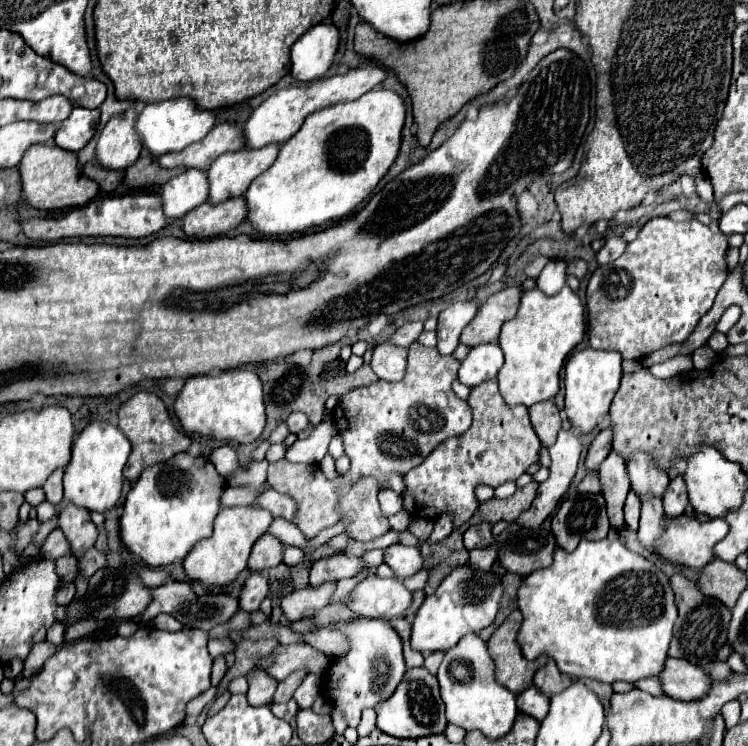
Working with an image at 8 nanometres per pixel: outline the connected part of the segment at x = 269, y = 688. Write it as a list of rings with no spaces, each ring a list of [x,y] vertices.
[[[252,668],[246,674],[246,678],[248,678],[248,692],[246,692],[248,704],[250,706],[268,706],[276,692],[278,680],[260,668]]]

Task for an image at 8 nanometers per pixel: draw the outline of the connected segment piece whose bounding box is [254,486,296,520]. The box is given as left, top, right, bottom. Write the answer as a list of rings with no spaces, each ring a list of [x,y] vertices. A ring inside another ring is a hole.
[[[266,486],[266,492],[262,492],[254,506],[260,506],[260,508],[266,508],[272,512],[272,516],[282,516],[286,520],[292,520],[294,518],[294,512],[296,512],[296,504],[292,498],[288,498],[286,494],[280,494],[276,492],[274,488]]]

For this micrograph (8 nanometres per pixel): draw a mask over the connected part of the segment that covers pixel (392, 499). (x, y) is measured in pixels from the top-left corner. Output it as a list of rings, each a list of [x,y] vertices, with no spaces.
[[[380,490],[378,500],[380,500],[380,510],[384,516],[392,516],[402,510],[402,496],[392,490]]]

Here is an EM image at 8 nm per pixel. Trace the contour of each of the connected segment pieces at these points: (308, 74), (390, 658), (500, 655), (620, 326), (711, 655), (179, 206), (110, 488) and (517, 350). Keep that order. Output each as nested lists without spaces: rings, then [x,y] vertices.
[[[318,24],[310,28],[292,46],[290,74],[300,82],[312,82],[322,78],[332,66],[338,42],[340,34],[334,24]]]
[[[356,618],[346,622],[330,622],[328,628],[340,630],[344,638],[350,640],[350,650],[346,656],[330,662],[322,680],[322,694],[326,694],[326,698],[342,712],[346,724],[356,728],[362,710],[374,708],[378,702],[386,700],[400,684],[406,672],[402,640],[386,618]]]
[[[514,610],[502,626],[494,630],[488,640],[488,650],[496,666],[496,680],[514,694],[532,686],[532,678],[540,666],[546,664],[546,656],[526,660],[516,646],[516,634],[522,622],[522,614]]]
[[[668,216],[650,218],[642,226],[638,238],[626,246],[626,252],[616,262],[600,266],[588,282],[586,308],[590,346],[596,350],[616,350],[622,358],[642,360],[668,344],[684,342],[698,326],[700,318],[712,308],[714,298],[728,276],[726,250],[726,236],[712,232],[698,220],[674,222]]]
[[[674,574],[670,578],[670,586],[672,586],[672,592],[676,594],[678,620],[676,620],[676,626],[672,632],[668,656],[684,658],[684,660],[692,662],[694,666],[704,668],[710,662],[714,662],[718,650],[726,644],[726,632],[728,632],[728,622],[732,618],[732,612],[720,600],[706,598],[704,594],[700,594],[696,584],[692,580],[684,578],[682,574]]]
[[[188,168],[162,186],[164,214],[168,218],[182,218],[196,206],[208,200],[208,176],[204,170]]]
[[[94,420],[90,422],[74,440],[72,460],[64,470],[64,498],[60,508],[66,504],[76,504],[88,508],[90,512],[106,512],[110,510],[122,492],[122,470],[130,456],[128,438],[110,422]]]
[[[564,286],[556,296],[544,296],[538,288],[524,292],[518,314],[502,326],[500,340],[498,340],[498,344],[504,352],[504,358],[506,358],[504,366],[498,372],[500,394],[506,400],[506,404],[508,406],[522,404],[522,406],[530,408],[536,402],[552,400],[560,388],[560,370],[566,362],[566,356],[574,350],[574,346],[578,342],[582,342],[582,338],[584,338],[584,306],[582,306],[580,298],[568,286]]]

